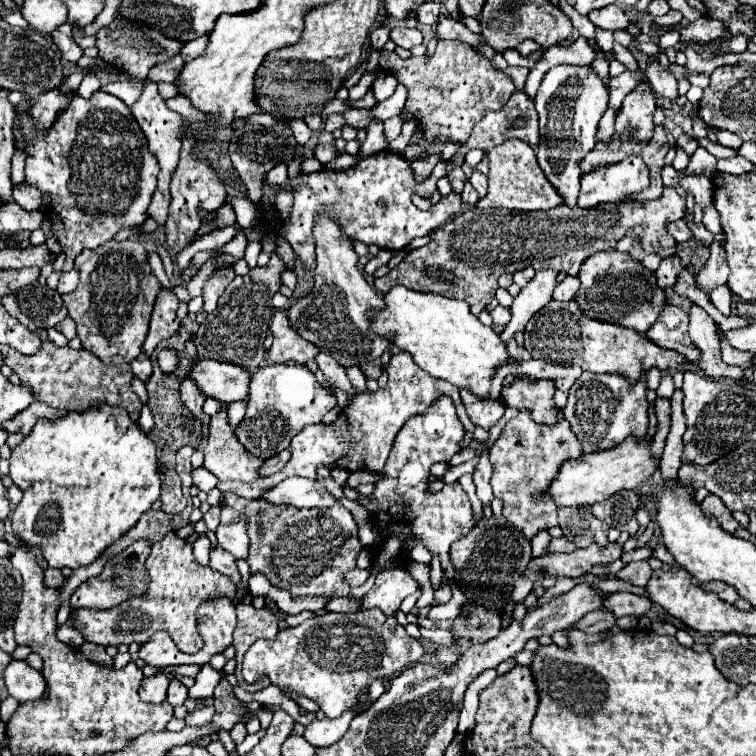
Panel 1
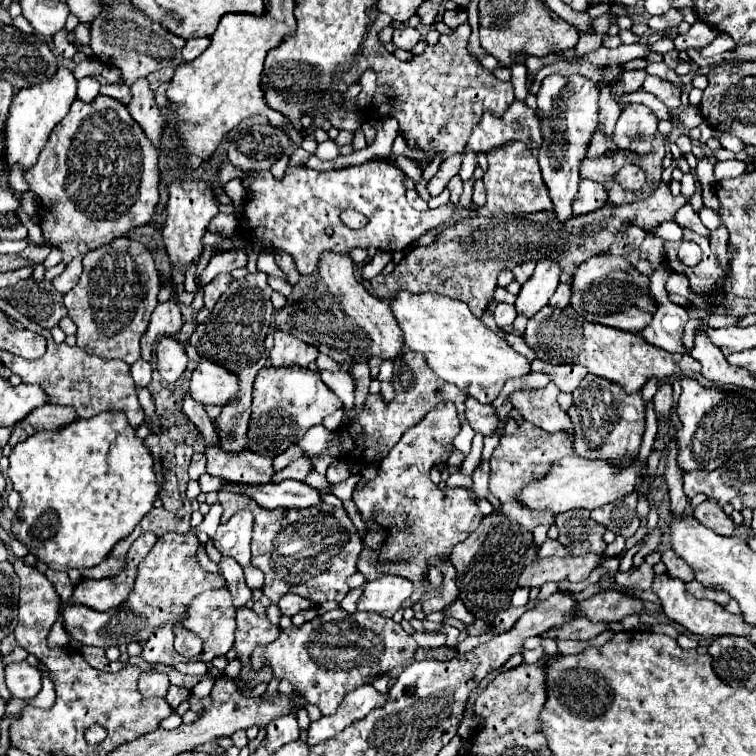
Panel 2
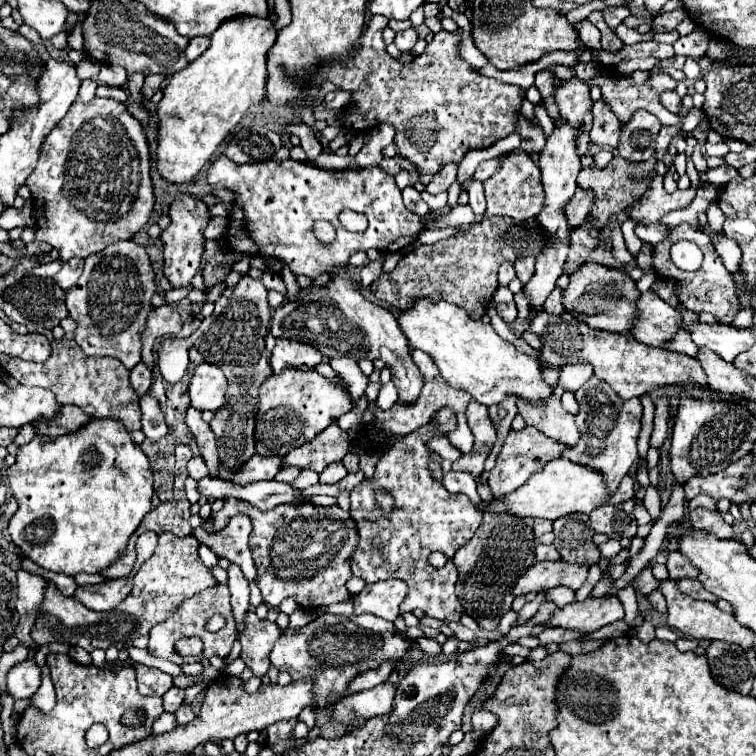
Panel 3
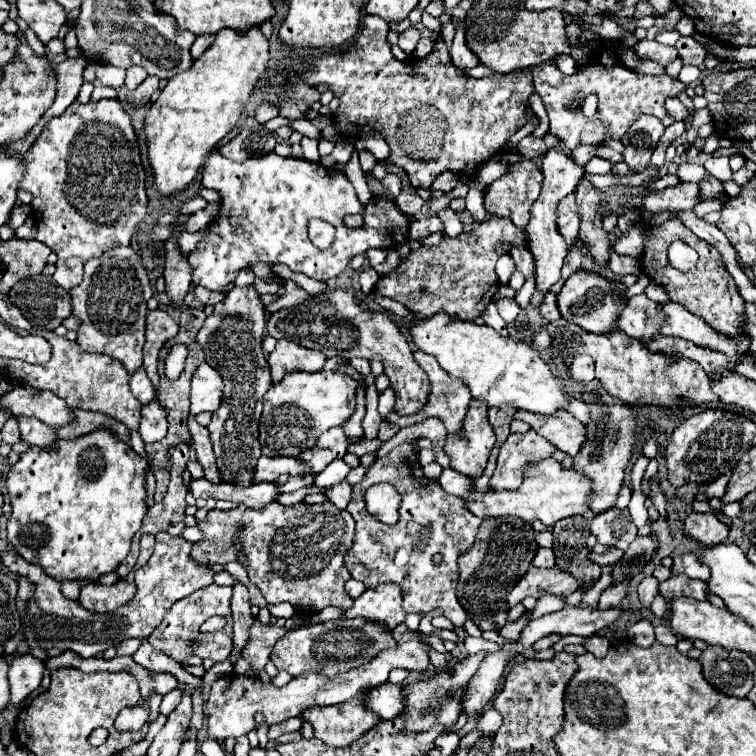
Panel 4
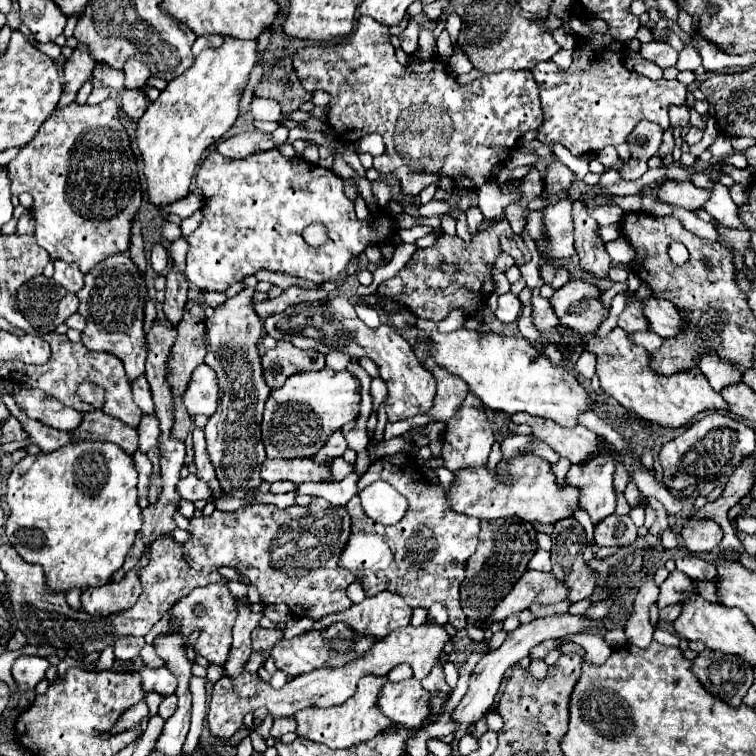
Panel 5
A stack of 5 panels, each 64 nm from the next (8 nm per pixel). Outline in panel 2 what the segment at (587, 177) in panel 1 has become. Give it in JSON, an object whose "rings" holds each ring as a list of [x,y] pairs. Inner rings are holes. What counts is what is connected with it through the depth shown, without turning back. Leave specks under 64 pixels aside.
{"rings":[[[632,164],[624,166],[614,178],[618,184],[622,184],[624,188],[630,188],[630,190],[640,190],[646,184],[644,170],[640,166],[632,166]],[[580,182],[580,190],[572,202],[572,216],[582,216],[602,208],[606,202],[606,190],[598,182]]]}

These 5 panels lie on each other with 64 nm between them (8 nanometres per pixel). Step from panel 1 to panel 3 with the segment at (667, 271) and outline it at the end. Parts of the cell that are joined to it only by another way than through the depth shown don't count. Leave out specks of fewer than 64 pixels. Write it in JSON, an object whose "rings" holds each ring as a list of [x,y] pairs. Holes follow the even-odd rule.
{"rings":[[[648,290],[638,298],[636,318],[630,332],[638,342],[664,348],[664,344],[680,330],[680,322],[680,313],[676,308]]]}

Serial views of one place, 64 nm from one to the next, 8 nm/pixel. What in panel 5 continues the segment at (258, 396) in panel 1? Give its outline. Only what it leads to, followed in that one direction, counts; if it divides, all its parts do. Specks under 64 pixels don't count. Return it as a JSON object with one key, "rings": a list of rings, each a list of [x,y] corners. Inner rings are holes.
{"rings":[[[324,368],[318,372],[294,374],[280,390],[274,390],[266,402],[264,420],[262,420],[262,442],[266,446],[266,456],[282,458],[282,460],[310,458],[324,446],[324,442],[332,432],[342,430],[344,424],[356,420],[358,412],[360,412],[360,382],[348,370],[336,372],[336,370]]]}

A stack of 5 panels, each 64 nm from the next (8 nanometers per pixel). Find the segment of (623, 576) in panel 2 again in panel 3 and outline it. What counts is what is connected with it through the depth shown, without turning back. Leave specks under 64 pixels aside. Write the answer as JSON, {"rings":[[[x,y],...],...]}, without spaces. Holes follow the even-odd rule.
{"rings":[[[646,568],[646,570],[642,570],[642,572],[634,578],[632,586],[634,586],[642,596],[650,596],[650,594],[658,588],[658,580],[656,580],[656,578],[652,576],[652,572]]]}

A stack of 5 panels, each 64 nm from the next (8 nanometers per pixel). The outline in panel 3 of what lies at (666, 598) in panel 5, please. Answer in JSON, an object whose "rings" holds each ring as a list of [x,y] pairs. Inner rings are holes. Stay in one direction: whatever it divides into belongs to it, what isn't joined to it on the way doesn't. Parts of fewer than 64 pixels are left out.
{"rings":[[[680,578],[680,580],[676,580],[676,582],[678,582],[680,592],[684,592],[684,594],[696,598],[696,600],[710,600],[710,602],[716,602],[716,600],[718,600],[714,594],[710,594],[710,592],[702,586],[702,582],[700,582],[698,578],[694,578],[694,580],[690,580],[690,578]]]}

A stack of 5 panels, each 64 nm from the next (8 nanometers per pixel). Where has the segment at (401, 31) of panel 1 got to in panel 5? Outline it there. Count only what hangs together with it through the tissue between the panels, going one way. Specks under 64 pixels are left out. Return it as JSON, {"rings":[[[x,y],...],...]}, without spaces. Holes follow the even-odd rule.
{"rings":[[[410,18],[410,20],[408,20],[406,30],[400,34],[402,50],[404,50],[408,56],[412,56],[412,54],[416,52],[416,48],[418,48],[418,30],[420,30],[418,22],[416,22],[414,18]]]}

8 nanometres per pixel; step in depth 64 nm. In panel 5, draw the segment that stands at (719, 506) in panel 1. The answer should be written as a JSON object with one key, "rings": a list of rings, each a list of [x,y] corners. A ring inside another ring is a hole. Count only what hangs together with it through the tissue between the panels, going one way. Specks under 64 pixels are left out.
{"rings":[[[700,520],[700,522],[686,522],[680,536],[688,552],[702,554],[702,552],[712,552],[720,544],[722,530],[716,528],[712,520]]]}

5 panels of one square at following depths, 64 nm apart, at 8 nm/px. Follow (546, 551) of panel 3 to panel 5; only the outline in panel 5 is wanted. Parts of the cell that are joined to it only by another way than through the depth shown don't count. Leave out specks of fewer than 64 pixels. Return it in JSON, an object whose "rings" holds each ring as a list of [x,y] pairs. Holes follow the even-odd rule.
{"rings":[[[538,550],[534,556],[532,556],[532,560],[528,562],[528,566],[526,566],[528,570],[540,570],[540,572],[548,572],[550,568],[552,568],[552,564],[550,564],[550,554],[548,552],[544,552],[544,550]]]}

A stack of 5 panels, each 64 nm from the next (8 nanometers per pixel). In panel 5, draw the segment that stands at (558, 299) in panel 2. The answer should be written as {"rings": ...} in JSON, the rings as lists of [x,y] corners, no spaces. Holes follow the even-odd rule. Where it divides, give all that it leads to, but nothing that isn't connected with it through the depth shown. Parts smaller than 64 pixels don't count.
{"rings":[[[532,296],[532,322],[534,326],[542,332],[542,330],[550,330],[554,326],[558,326],[556,322],[556,314],[552,312],[552,306],[546,298],[542,296]]]}

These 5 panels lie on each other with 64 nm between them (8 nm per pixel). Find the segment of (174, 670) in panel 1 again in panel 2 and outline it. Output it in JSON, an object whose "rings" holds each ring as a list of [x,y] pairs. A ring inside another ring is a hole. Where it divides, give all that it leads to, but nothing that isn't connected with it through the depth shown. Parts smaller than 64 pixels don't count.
{"rings":[[[180,662],[174,666],[180,674],[190,674],[190,676],[202,676],[206,674],[208,666],[204,662]]]}

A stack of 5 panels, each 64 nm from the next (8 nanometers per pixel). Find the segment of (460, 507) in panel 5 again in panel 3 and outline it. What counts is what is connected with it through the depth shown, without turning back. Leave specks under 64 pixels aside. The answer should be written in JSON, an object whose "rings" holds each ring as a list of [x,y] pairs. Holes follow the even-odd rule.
{"rings":[[[556,458],[550,460],[540,472],[534,472],[524,486],[520,486],[516,492],[506,494],[504,498],[492,498],[486,502],[484,510],[490,512],[508,512],[516,516],[530,516],[530,518],[544,518],[544,520],[556,520],[568,514],[585,513],[587,515],[599,506],[605,504],[622,504],[626,500],[634,498],[634,476],[626,474],[616,490],[616,494],[608,494],[605,482],[600,482],[600,474],[592,474],[592,470],[584,470],[584,466],[574,466],[574,462]]]}

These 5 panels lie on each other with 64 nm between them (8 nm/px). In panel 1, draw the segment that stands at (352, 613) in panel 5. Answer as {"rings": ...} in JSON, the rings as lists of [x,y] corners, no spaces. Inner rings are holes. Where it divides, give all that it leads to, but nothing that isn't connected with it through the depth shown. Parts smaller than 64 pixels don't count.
{"rings":[[[382,570],[374,586],[362,598],[362,608],[380,608],[386,616],[394,616],[402,600],[414,594],[418,588],[416,580],[406,570]]]}

